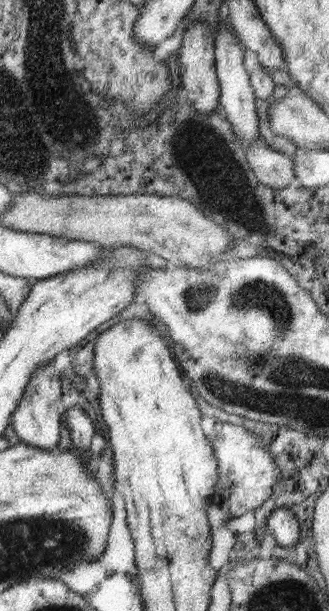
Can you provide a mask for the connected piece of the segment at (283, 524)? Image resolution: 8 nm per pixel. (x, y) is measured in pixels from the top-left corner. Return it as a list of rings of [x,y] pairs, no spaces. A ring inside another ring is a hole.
[[[279,507],[271,511],[267,522],[267,533],[274,536],[279,546],[287,548],[296,545],[300,537],[300,526],[296,514],[288,508]]]

